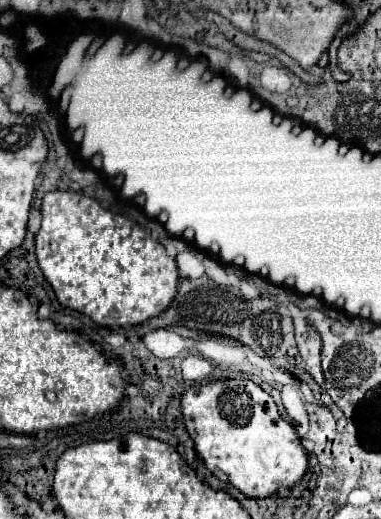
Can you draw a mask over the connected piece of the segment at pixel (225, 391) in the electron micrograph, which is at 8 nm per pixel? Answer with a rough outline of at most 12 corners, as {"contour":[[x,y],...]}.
{"contour":[[253,381],[181,397],[207,469],[245,497],[295,487],[307,451]]}

